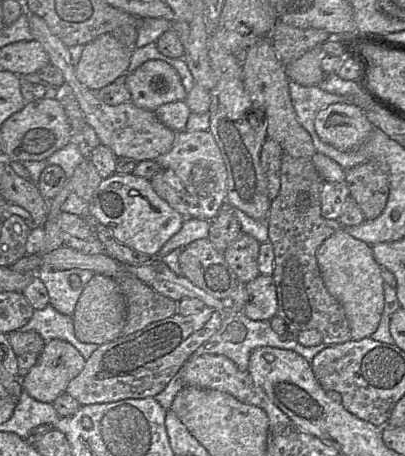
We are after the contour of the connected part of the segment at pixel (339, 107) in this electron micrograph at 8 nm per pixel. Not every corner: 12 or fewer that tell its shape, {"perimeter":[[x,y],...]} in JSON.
{"perimeter":[[340,102],[319,111],[324,143],[349,151],[373,125],[361,107]]}

